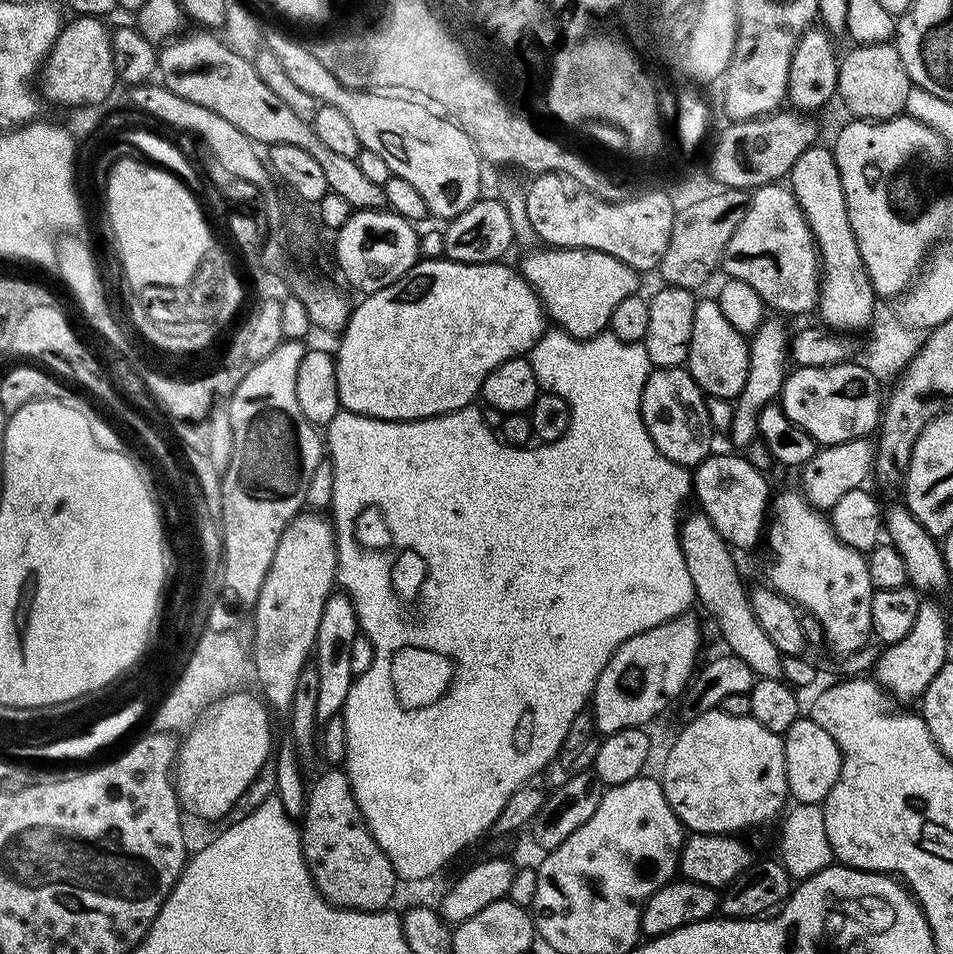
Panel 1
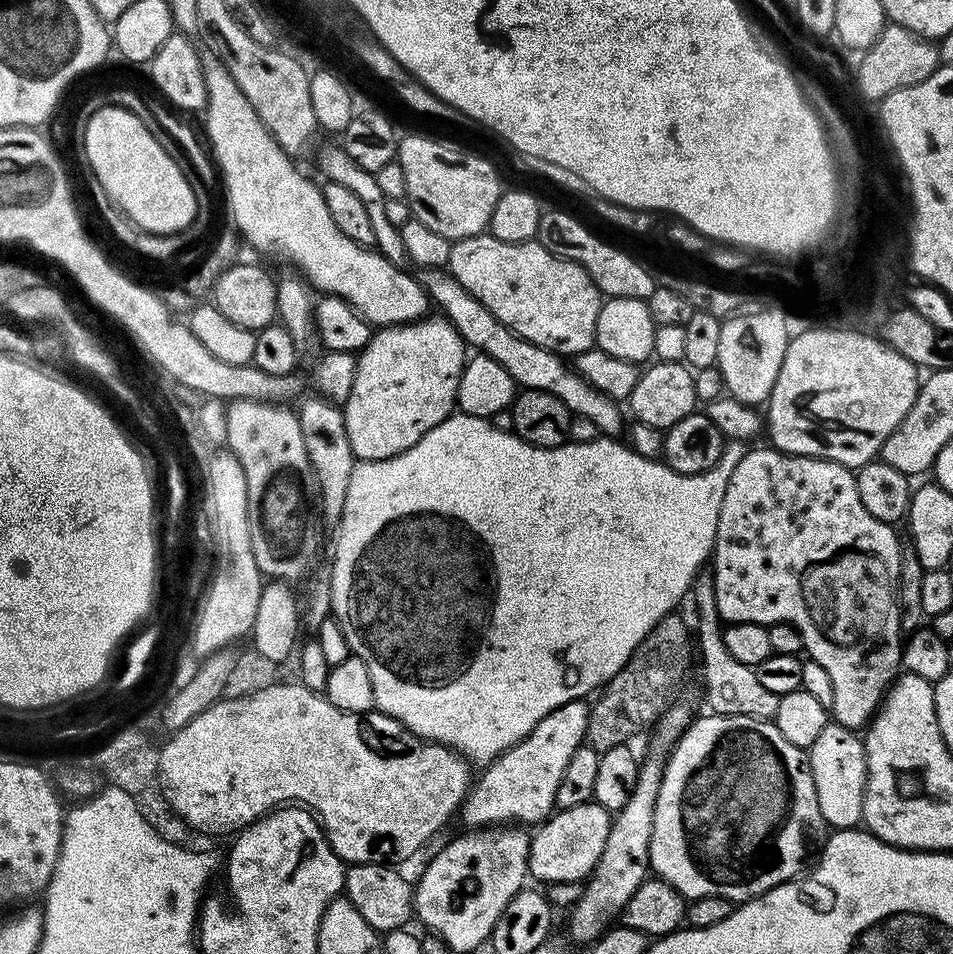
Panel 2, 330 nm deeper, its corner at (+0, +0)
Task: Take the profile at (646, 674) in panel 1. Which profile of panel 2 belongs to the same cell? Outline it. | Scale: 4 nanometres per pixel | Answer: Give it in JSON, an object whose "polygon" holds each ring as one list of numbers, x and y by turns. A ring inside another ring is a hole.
{"polygon":[[571,700,558,710,546,714,526,738,508,748,483,769,480,781,471,785,464,798,462,816,469,829,483,830,489,826,508,826,515,822,520,826,539,825,553,815,556,808,558,782,570,754,585,743,589,716,589,705,584,700]]}

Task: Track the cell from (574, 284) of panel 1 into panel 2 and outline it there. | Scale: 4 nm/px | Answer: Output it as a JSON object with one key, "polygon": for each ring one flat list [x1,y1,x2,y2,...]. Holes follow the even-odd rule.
{"polygon":[[483,232,468,239,455,241,446,266,463,288,471,296,478,298,478,302,482,302,482,306,486,306,486,310,490,310,494,318,498,318,498,322,502,322,523,340,534,342,564,358,575,358,595,345,602,293,596,289,590,274,586,274,582,266,556,256,535,239,515,244,500,241,491,233]]}

